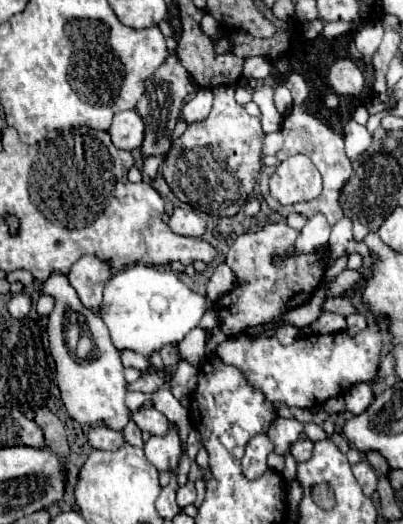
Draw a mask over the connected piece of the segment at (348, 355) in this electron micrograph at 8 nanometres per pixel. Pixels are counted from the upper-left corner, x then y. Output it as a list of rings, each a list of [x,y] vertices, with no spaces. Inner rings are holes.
[[[371,323],[365,331],[361,331],[355,337],[347,337],[347,333],[331,333],[331,335],[303,335],[291,345],[281,345],[277,337],[257,337],[249,339],[247,335],[229,337],[225,343],[219,345],[217,357],[225,361],[227,365],[233,365],[241,369],[249,385],[259,389],[265,395],[265,401],[269,401],[273,407],[277,403],[287,407],[301,407],[301,409],[313,409],[321,407],[329,397],[337,397],[347,387],[361,383],[361,381],[373,381],[379,367],[379,351],[381,351],[381,329],[377,323]]]

